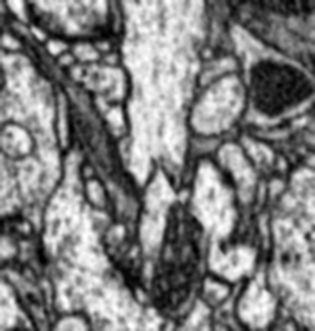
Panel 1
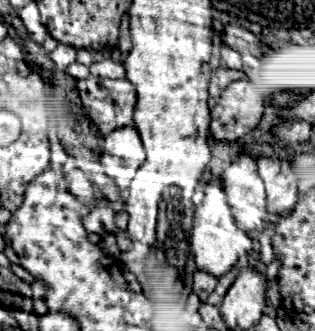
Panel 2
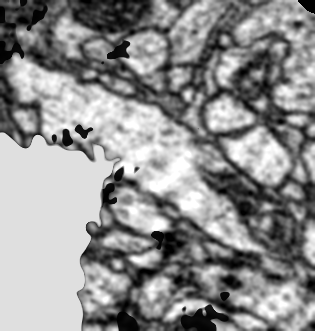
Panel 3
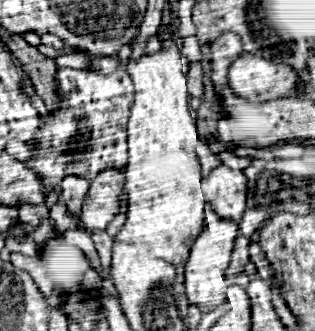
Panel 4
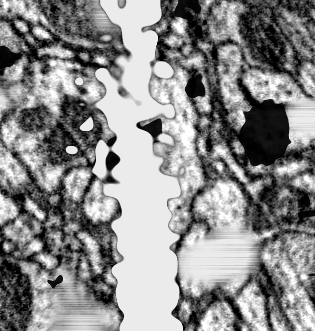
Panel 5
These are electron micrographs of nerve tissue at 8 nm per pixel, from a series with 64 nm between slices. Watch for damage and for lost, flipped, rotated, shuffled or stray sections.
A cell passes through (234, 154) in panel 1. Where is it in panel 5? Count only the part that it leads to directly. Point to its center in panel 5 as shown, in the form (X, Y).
(223, 205)

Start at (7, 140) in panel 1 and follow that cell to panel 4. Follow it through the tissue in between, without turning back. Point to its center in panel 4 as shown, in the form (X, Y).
(91, 127)

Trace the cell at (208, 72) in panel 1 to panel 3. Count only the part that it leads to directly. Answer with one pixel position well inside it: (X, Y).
(125, 87)

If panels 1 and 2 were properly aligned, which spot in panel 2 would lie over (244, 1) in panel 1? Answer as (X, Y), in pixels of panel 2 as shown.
(249, 16)

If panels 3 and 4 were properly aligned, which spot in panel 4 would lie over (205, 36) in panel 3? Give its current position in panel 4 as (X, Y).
(291, 133)

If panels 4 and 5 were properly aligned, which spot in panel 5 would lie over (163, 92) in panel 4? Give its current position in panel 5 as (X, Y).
(170, 88)

